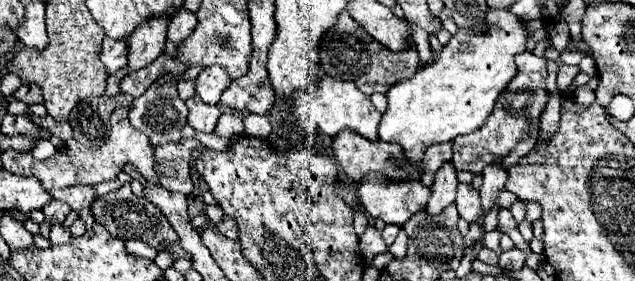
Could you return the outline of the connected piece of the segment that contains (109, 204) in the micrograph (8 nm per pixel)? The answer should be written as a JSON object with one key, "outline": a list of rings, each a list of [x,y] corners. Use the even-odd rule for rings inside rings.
{"outline":[[[123,184],[119,190],[109,192],[93,202],[93,216],[111,236],[123,238],[123,240],[143,240],[145,244],[153,246],[157,252],[173,250],[173,246],[179,242],[177,232],[173,232],[173,226],[169,220],[165,220],[165,214],[161,210],[145,200],[145,196],[135,196],[131,190],[131,184]]]}

